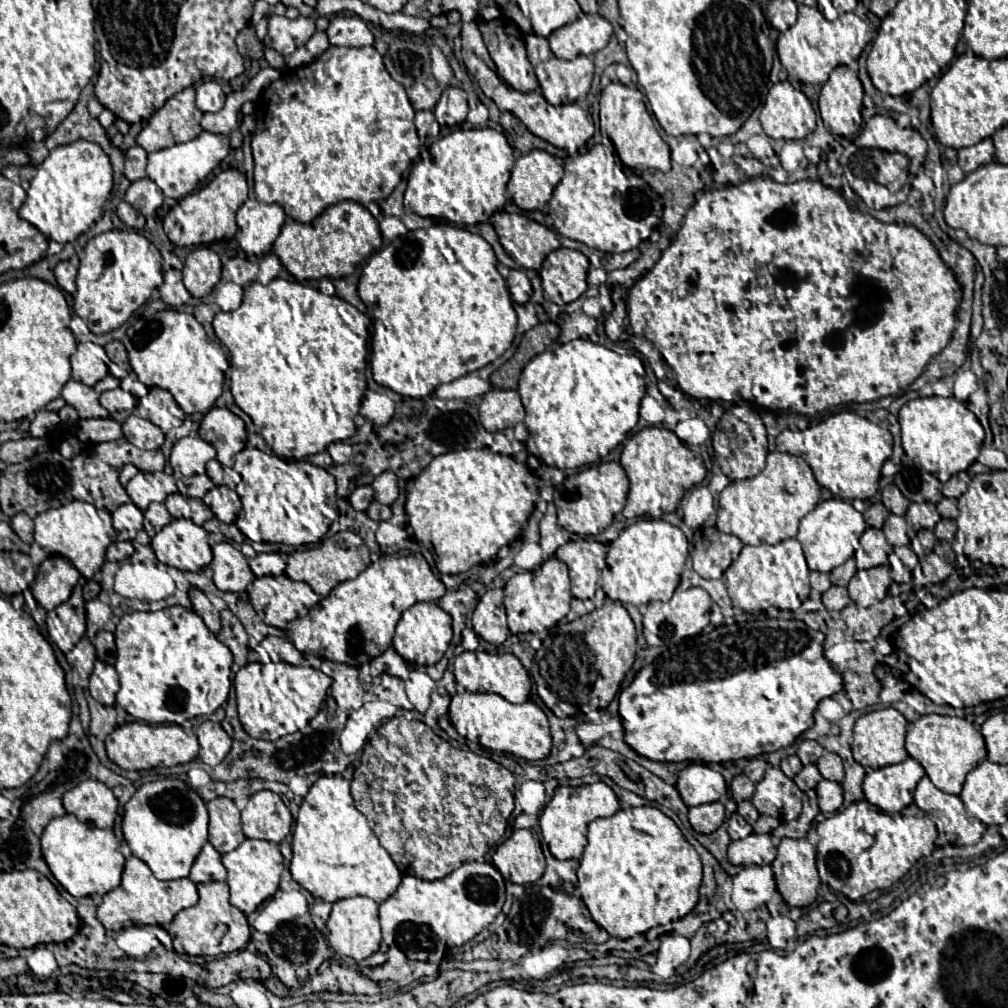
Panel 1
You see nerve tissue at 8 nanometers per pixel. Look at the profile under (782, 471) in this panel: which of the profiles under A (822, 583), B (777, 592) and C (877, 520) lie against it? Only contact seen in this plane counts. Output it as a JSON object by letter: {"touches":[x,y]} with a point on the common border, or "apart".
{"A":"apart","B":{"touches":[770,544]},"C":"apart"}

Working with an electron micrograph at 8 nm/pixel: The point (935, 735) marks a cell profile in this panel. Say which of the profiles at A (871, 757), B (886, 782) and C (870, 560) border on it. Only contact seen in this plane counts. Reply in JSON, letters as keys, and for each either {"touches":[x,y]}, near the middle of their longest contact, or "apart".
{"A":{"touches":[904,740]},"B":{"touches":[919,764]},"C":"apart"}

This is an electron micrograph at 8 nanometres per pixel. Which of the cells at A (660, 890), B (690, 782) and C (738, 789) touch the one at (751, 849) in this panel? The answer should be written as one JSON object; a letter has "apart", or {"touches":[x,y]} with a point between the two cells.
{"A":"apart","B":"apart","C":"apart"}

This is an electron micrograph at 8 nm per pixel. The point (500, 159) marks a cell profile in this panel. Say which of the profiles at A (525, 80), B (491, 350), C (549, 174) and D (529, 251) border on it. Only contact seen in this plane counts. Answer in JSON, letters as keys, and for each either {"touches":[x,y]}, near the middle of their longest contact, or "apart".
{"A":"apart","B":{"touches":[452,224]},"C":{"touches":[510,176]},"D":{"touches":[495,212]}}

